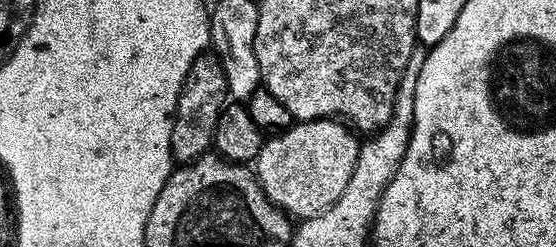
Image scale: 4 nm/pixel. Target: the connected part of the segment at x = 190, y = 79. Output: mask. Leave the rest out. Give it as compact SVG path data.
M217 55L198 56L184 78L184 86L180 90L180 98L174 111L170 155L179 165L190 164L211 151L216 122L228 103L229 95L228 78L224 78L224 66Z

